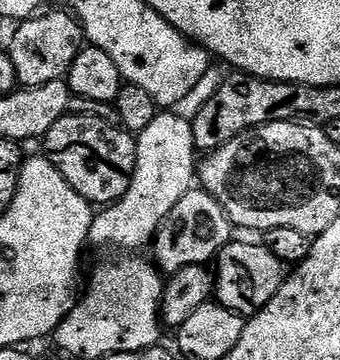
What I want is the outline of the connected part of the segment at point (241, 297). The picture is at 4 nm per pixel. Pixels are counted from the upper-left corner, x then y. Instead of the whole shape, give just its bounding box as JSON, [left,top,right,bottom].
[213,241,285,317]

